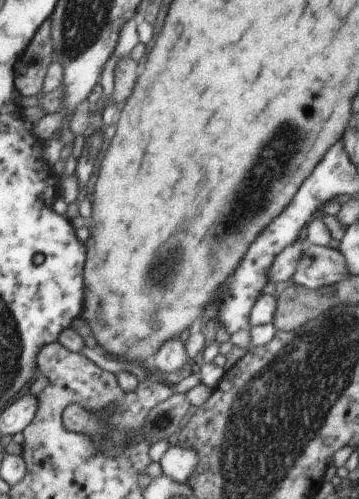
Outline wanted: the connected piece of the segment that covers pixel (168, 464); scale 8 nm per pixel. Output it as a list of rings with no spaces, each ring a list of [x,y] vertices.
[[[171,446],[159,461],[162,473],[177,483],[188,483],[200,457],[196,449],[183,446]]]

